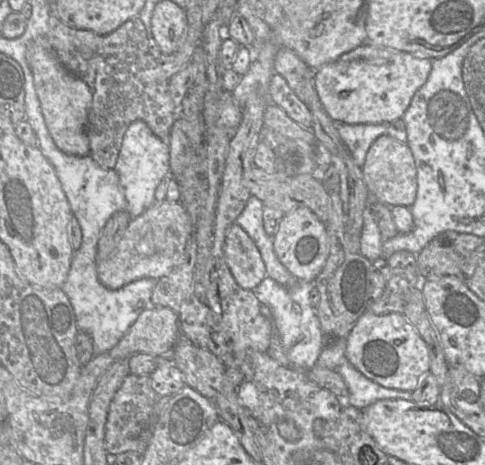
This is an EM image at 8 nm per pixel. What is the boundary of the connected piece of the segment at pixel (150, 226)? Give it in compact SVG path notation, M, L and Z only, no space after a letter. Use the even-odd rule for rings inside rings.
M167 199L155 202L143 214L133 218L115 249L97 262L100 282L111 290L142 278L159 279L183 262L192 231L192 220L181 201Z

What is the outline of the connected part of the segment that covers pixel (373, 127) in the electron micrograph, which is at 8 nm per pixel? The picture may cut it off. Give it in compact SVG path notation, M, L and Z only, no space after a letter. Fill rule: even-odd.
M335 122L339 136L351 153L355 163L362 167L367 152L373 142L382 135L387 135L389 123L347 124Z

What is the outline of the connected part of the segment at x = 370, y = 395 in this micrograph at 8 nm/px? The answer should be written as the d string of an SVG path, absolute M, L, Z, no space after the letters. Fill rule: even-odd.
M345 357L340 360L336 370L348 389L346 399L342 400L355 408L362 410L374 402L384 399L413 401L411 392L386 388L377 384L359 372Z

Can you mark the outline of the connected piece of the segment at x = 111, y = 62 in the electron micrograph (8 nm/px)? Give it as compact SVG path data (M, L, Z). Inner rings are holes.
M51 13L49 19L49 30L46 35L49 43L51 44L53 50L55 51L59 61L61 64L73 75L83 80L90 88L93 100L92 105L90 107L87 124L86 124L86 132L90 142L90 153L89 155L103 168L112 168L115 166L119 152L122 146L123 138L125 132L127 131L129 125L136 121L142 120L144 121L149 128L153 131L153 133L158 136L163 142L170 144L170 133L171 129L175 123L175 120L178 117L178 107L176 106L171 92L169 88L169 80L167 79L164 71L162 70L161 66L157 62L157 60L151 55L149 51L148 45L148 38L147 38L147 31L143 24L143 22L139 19L139 17L132 18L120 26L117 30L112 32L109 35L101 36L89 30L80 30L72 28L65 23L63 23L55 14Z

